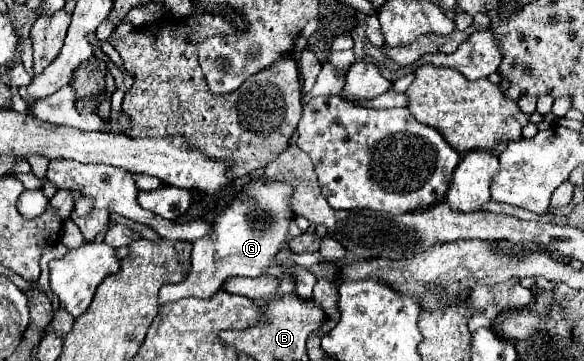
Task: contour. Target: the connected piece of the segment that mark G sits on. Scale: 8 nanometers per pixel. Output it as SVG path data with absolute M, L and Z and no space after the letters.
M254 178L254 194L258 194L258 202L232 200L232 204L226 206L224 212L214 220L214 234L194 242L188 278L180 284L160 288L158 310L182 298L210 300L228 278L260 276L262 270L274 262L276 252L286 244L288 224L294 216L290 214L290 206L286 206L290 200L290 186L282 186L282 182L258 182L258 178Z

